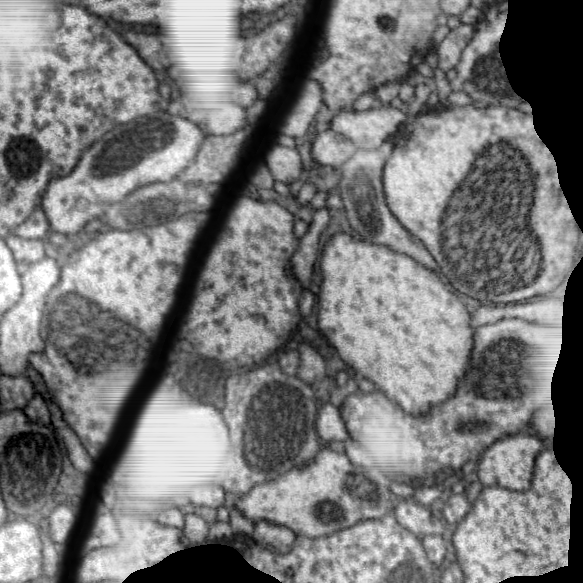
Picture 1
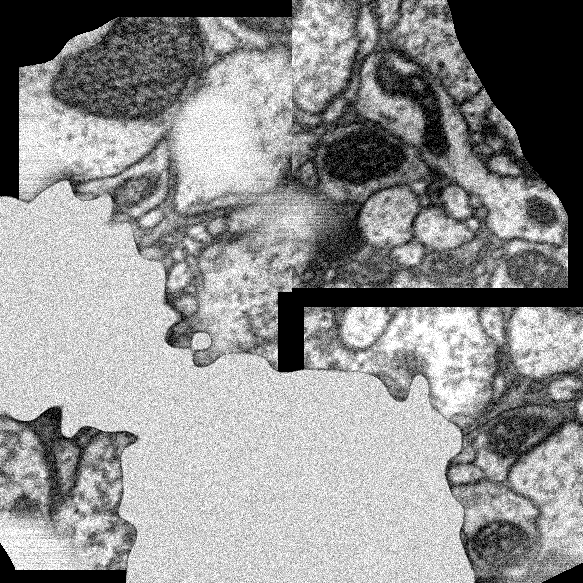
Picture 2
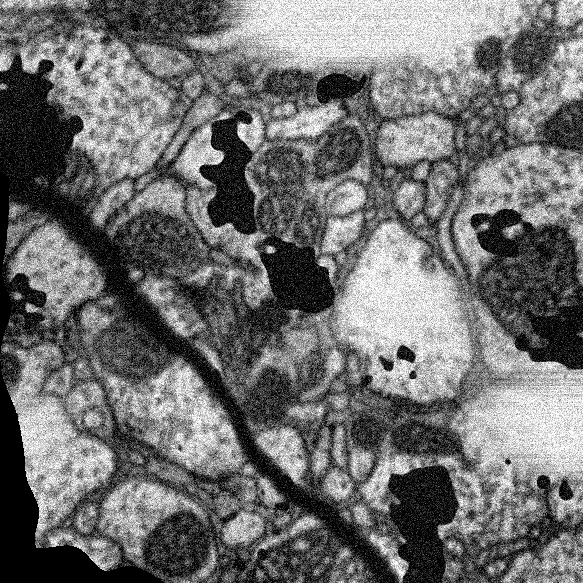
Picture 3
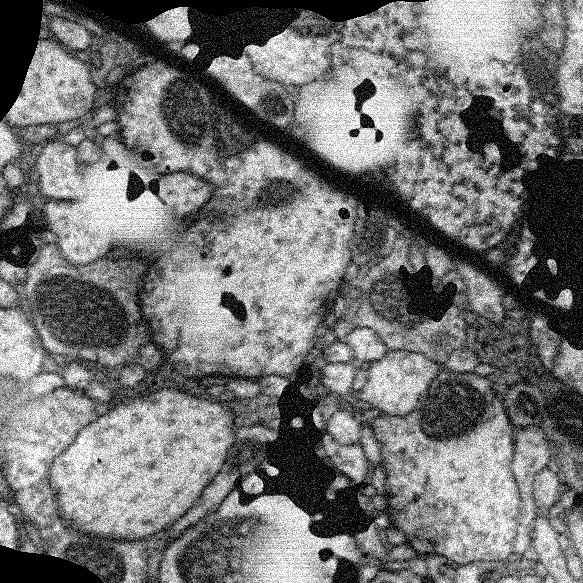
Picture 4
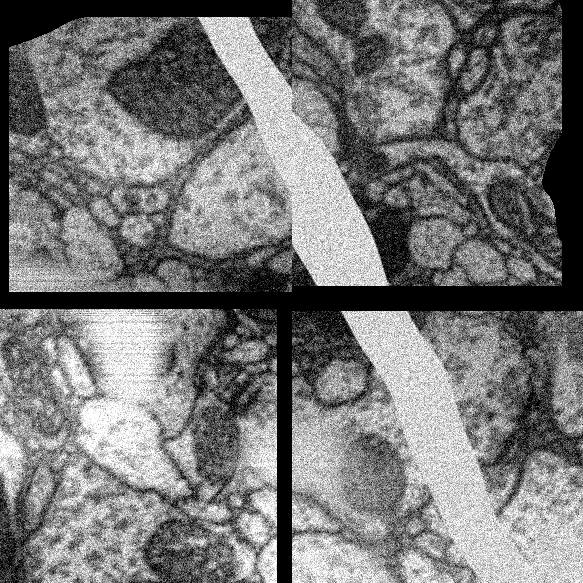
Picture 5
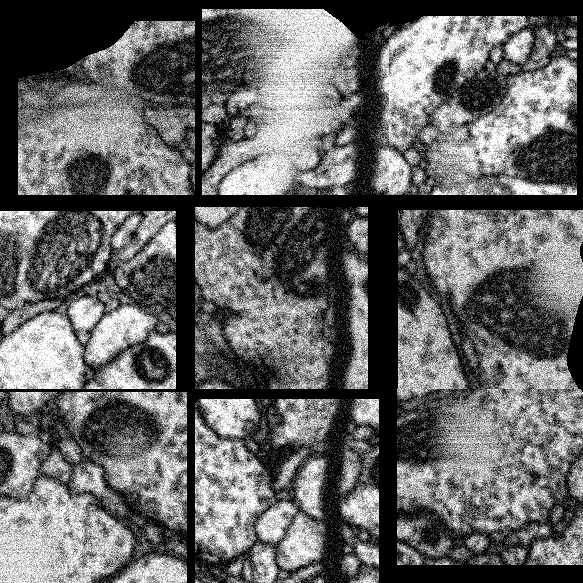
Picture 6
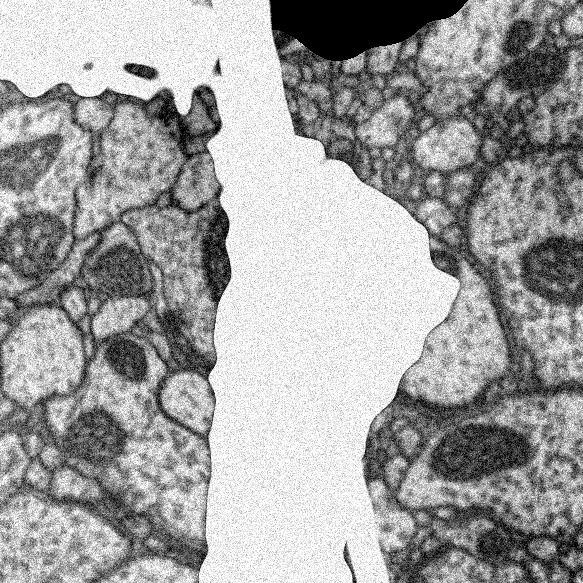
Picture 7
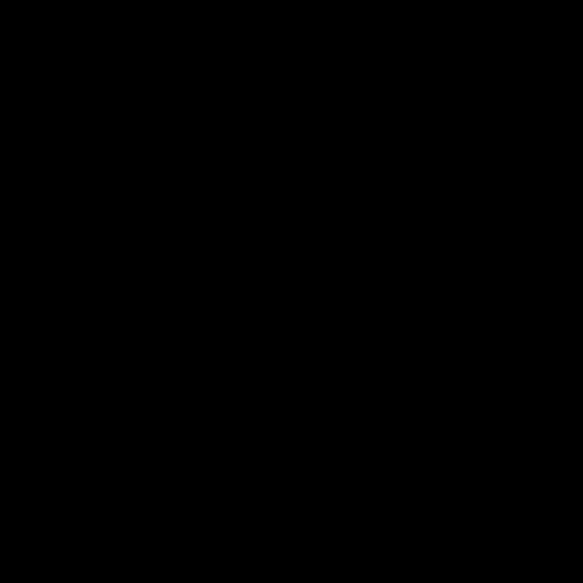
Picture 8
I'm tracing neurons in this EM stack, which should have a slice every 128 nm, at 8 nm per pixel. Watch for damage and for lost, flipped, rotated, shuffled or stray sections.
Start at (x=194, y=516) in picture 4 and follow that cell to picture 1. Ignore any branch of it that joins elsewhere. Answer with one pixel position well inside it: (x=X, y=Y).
(x=369, y=215)

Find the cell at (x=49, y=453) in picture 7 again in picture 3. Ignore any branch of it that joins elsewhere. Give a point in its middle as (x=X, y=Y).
(x=82, y=371)

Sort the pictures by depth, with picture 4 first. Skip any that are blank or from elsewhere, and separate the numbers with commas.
4, 1, 2, 5, 3, 6, 7

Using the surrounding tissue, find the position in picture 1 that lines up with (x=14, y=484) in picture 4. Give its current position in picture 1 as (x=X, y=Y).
(x=457, y=460)

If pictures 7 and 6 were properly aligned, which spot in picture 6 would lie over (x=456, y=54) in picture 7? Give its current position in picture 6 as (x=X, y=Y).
(x=393, y=76)

